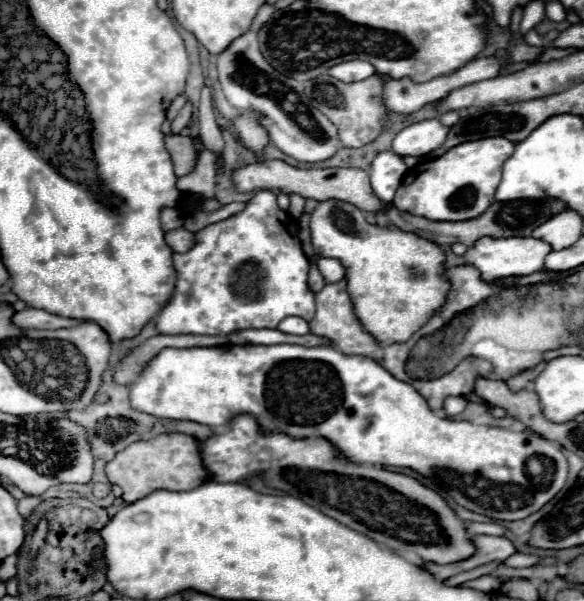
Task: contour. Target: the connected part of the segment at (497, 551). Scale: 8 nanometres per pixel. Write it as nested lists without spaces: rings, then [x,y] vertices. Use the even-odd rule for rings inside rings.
[[[478,535],[478,537],[474,537],[474,543],[478,545],[478,553],[474,553],[474,557],[470,557],[470,561],[458,561],[458,565],[442,565],[442,569],[438,569],[438,565],[426,565],[426,563],[422,567],[430,569],[430,573],[434,573],[434,577],[438,577],[438,579],[448,579],[456,573],[470,571],[470,569],[490,563],[490,561],[504,563],[510,555],[516,553],[516,547],[506,537]]]

